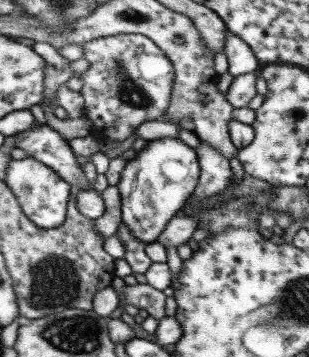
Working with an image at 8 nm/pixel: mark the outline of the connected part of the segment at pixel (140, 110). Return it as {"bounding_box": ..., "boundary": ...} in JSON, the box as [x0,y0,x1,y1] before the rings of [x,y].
{"bounding_box":[80,33,174,145],"boundary":[[[120,33],[110,36],[101,36],[83,45],[83,59],[89,61],[89,69],[81,73],[83,87],[80,94],[84,99],[84,115],[92,122],[93,137],[101,139],[108,145],[118,145],[130,135],[135,129],[146,121],[162,119],[166,113],[171,92],[174,84],[174,67],[171,60],[163,53],[163,50],[148,37],[139,33]]]}

